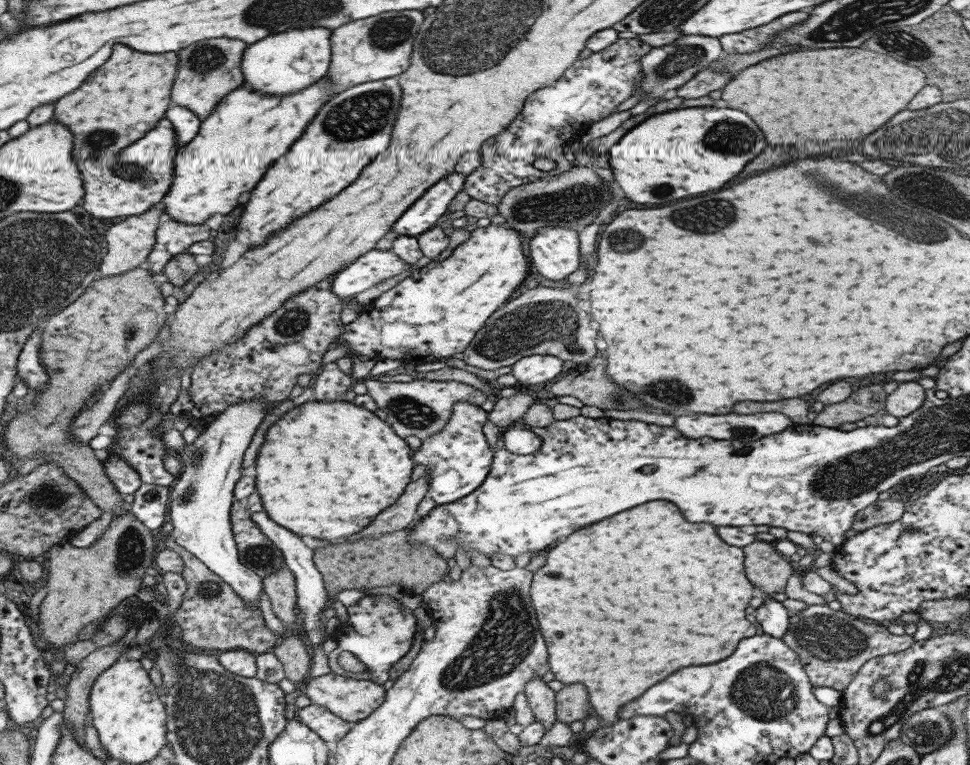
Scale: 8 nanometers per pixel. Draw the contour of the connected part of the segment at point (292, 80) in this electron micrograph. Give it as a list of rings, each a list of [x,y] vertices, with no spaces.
[[[303,28],[289,30],[283,34],[267,36],[249,44],[243,50],[239,68],[243,74],[243,82],[249,90],[257,90],[265,96],[285,96],[299,92],[326,74],[331,58],[329,30],[323,28]]]

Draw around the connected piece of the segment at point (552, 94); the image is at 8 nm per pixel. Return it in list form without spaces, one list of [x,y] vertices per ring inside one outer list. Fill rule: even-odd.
[[[618,38],[613,44],[603,48],[603,50],[591,53],[583,59],[575,59],[569,67],[563,71],[561,77],[553,84],[543,86],[533,91],[522,104],[519,114],[501,132],[481,143],[481,161],[463,181],[461,191],[465,192],[471,199],[487,202],[491,205],[499,205],[501,197],[511,188],[527,184],[546,176],[555,176],[562,172],[567,172],[574,166],[574,163],[567,161],[563,155],[563,146],[570,140],[575,132],[580,132],[591,123],[607,117],[614,108],[626,98],[635,94],[635,87],[639,85],[637,79],[641,79],[641,66],[639,58],[647,54],[651,46],[639,42],[637,38]],[[539,158],[552,160],[553,167],[549,171],[541,171],[531,165]]]

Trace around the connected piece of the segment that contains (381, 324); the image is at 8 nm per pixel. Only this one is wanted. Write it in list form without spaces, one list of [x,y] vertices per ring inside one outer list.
[[[489,224],[486,227],[475,227],[475,229],[470,231],[468,239],[457,245],[447,258],[439,262],[431,260],[425,266],[415,268],[410,272],[409,276],[403,278],[392,288],[381,293],[381,295],[371,303],[367,303],[363,308],[360,308],[355,320],[350,324],[344,325],[341,335],[336,339],[335,343],[332,343],[332,346],[335,344],[343,344],[341,342],[345,341],[345,343],[349,344],[349,349],[353,351],[351,356],[367,356],[374,362],[391,359],[403,361],[403,363],[431,363],[434,359],[449,358],[454,354],[462,352],[469,345],[469,342],[474,338],[474,335],[483,325],[485,325],[488,316],[493,314],[493,312],[495,312],[507,300],[507,298],[509,298],[509,295],[513,293],[513,290],[517,288],[517,285],[525,279],[525,275],[527,275],[527,273],[532,269],[533,268],[527,266],[527,258],[525,258],[523,252],[521,252],[519,232],[515,232],[515,230],[511,230],[511,228],[507,228],[507,226],[504,225],[495,226]]]

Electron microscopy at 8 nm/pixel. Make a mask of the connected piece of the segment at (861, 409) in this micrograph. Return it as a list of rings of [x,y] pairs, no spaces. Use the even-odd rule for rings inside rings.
[[[863,386],[859,392],[851,394],[847,400],[825,406],[815,418],[813,424],[838,428],[844,422],[857,422],[865,416],[871,416],[884,408],[885,394],[879,386]],[[875,392],[875,394],[873,394]]]

